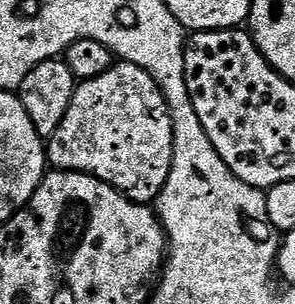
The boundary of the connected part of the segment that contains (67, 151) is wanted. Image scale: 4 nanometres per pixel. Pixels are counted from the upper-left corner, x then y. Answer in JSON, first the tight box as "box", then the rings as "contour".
{"box":[48,61,174,205],"contour":[[[118,61],[111,65],[104,75],[96,75],[96,79],[81,82],[77,91],[72,95],[72,104],[68,107],[68,115],[64,115],[64,123],[60,123],[60,127],[56,127],[56,135],[48,138],[48,161],[55,170],[67,173],[88,173],[96,179],[108,182],[117,193],[123,193],[128,200],[135,201],[138,205],[150,205],[157,202],[158,198],[162,196],[162,189],[165,187],[170,174],[173,158],[174,132],[172,131],[172,119],[170,118],[168,103],[164,99],[160,87],[152,79],[152,75],[148,75],[148,71],[144,71],[127,61]]]}

